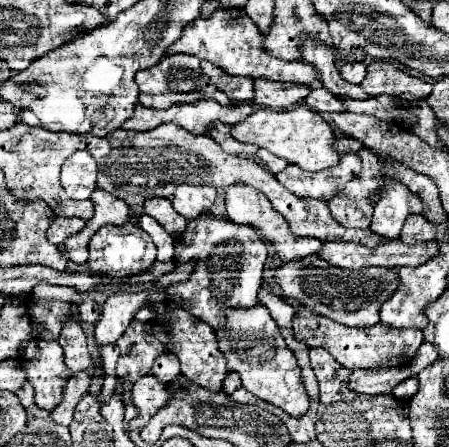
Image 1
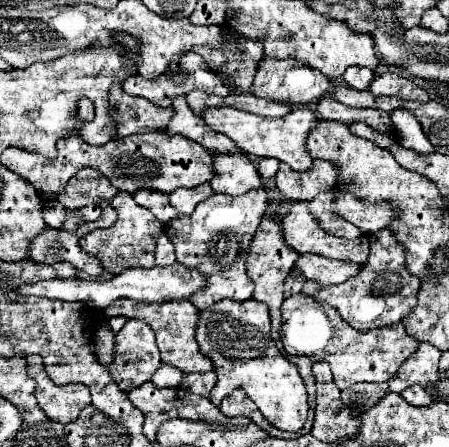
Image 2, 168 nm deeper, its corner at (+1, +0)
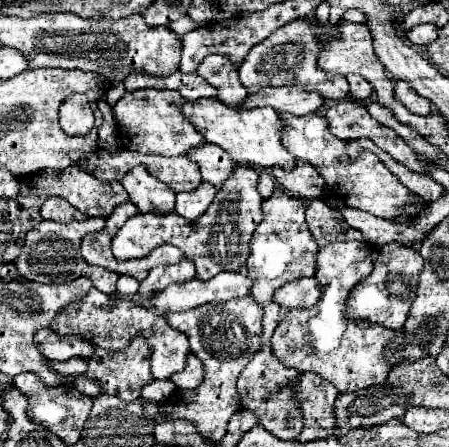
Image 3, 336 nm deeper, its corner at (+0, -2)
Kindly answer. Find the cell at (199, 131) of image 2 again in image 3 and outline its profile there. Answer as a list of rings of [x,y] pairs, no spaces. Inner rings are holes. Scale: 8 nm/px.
[[[136,90],[126,92],[124,98],[112,108],[120,132],[122,148],[138,150],[142,154],[162,154],[162,156],[180,156],[190,148],[204,144],[204,138],[190,128],[188,120],[180,116],[184,98],[174,90]]]

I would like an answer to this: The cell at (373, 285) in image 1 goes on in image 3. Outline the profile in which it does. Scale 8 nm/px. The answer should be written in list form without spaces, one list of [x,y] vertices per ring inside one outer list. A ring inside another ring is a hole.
[[[386,244],[386,246],[376,246],[376,250],[372,252],[372,262],[374,262],[372,274],[368,276],[368,280],[360,282],[352,290],[346,310],[354,318],[368,318],[370,322],[382,324],[390,330],[402,330],[410,306],[416,298],[416,284],[424,260],[420,260],[420,254],[412,248],[398,248],[396,244]]]

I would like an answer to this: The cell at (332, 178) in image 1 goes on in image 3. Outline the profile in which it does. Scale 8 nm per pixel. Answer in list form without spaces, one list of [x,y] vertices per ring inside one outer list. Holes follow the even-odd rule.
[[[296,158],[292,172],[286,172],[282,168],[272,168],[272,174],[284,190],[292,190],[296,196],[300,196],[304,200],[316,200],[316,198],[324,196],[324,190],[326,190],[324,178],[316,172],[316,168],[312,168],[312,164],[308,164],[304,160]]]

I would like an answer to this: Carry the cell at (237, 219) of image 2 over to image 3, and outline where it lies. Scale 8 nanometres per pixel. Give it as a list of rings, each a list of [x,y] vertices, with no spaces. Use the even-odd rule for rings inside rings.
[[[236,164],[234,172],[218,190],[216,200],[210,204],[204,216],[200,216],[194,222],[188,222],[176,212],[168,212],[168,214],[138,212],[114,236],[112,254],[116,256],[116,260],[138,260],[148,256],[160,244],[172,244],[180,248],[188,260],[194,262],[196,278],[200,280],[210,280],[224,270],[236,272],[246,262],[250,252],[248,242],[252,238],[252,232],[262,220],[262,210],[260,210],[262,198],[256,190],[256,184],[258,184],[258,172],[250,164]]]

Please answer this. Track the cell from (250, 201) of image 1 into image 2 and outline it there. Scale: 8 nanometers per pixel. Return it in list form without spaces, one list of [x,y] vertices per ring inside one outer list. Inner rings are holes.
[[[215,154],[215,178],[209,182],[213,192],[221,192],[227,196],[241,196],[249,190],[261,190],[263,182],[253,162],[249,162],[243,154]]]

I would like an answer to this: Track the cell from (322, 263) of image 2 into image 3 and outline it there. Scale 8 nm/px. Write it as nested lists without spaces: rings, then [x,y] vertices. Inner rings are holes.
[[[304,278],[290,282],[274,292],[274,302],[284,308],[312,308],[318,302],[320,288],[316,278]]]

